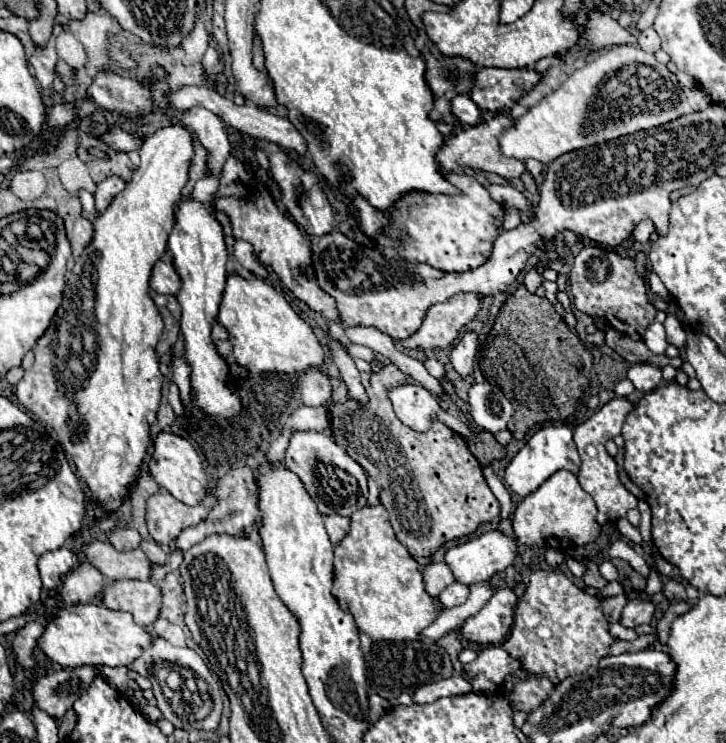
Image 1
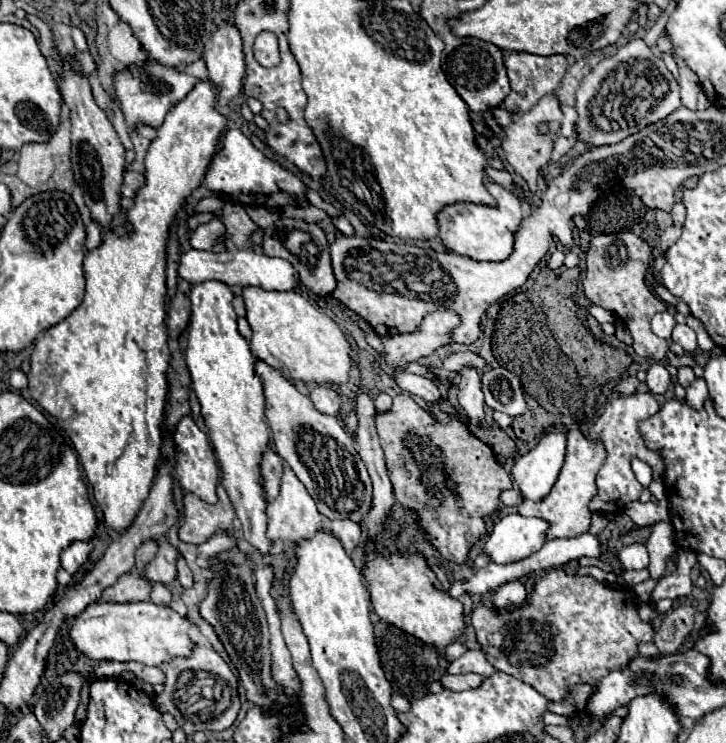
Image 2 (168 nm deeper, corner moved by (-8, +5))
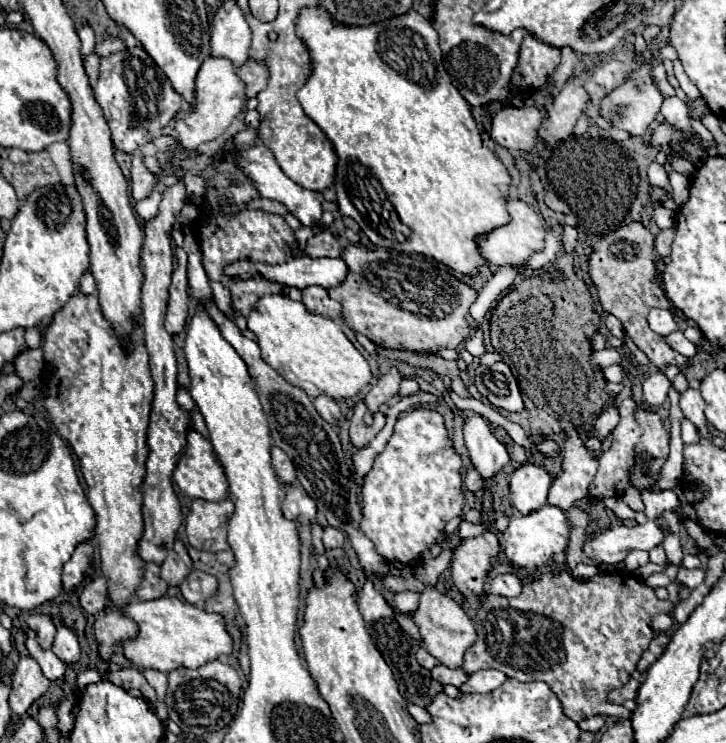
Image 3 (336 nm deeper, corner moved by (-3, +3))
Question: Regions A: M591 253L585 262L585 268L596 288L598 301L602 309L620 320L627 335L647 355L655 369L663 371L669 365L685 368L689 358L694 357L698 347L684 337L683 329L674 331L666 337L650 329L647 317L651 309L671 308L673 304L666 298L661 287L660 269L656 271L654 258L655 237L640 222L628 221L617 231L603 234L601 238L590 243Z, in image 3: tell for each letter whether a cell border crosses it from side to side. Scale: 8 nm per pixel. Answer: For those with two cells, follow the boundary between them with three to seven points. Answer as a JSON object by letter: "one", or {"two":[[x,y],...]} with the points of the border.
{"A":{"two":[[665,337],[665,341],[672,348],[688,358]]}}

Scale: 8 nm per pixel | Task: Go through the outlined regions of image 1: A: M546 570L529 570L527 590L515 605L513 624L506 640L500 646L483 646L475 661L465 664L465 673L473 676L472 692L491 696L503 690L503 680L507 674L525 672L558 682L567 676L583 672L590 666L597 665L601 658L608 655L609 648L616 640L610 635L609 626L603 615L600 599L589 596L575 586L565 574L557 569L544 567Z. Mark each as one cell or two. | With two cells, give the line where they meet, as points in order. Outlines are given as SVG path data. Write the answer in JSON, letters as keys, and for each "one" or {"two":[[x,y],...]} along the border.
{"A":{"two":[[500,647],[521,661],[523,671]]}}

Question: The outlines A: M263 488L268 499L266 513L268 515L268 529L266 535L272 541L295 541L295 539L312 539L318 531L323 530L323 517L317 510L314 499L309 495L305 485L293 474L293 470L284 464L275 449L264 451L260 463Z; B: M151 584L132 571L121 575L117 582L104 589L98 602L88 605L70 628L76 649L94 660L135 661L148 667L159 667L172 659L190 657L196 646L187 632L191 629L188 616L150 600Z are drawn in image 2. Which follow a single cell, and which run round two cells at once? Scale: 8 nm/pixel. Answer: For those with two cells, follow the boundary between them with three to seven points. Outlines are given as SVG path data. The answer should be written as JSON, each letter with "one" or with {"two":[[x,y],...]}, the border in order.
{"A":{"two":[[284,464],[278,494],[268,501]]},"B":{"two":[[149,600],[123,602],[98,602]]}}

